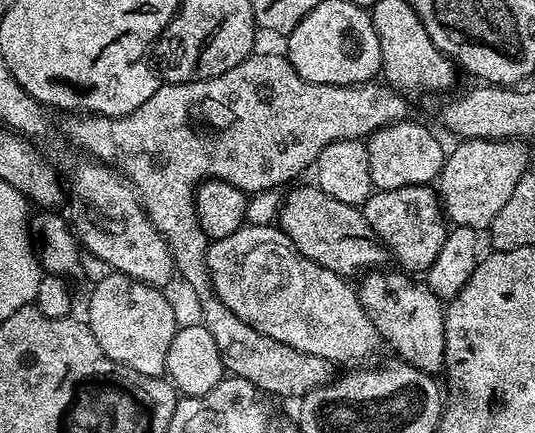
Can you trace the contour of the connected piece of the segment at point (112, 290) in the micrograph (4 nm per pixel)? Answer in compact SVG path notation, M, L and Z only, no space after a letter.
M110 270L105 274L90 292L85 316L96 342L100 342L100 350L112 362L120 362L128 370L136 370L136 374L161 377L168 362L168 346L172 346L172 338L180 327L169 298L161 287L145 284L122 272Z

